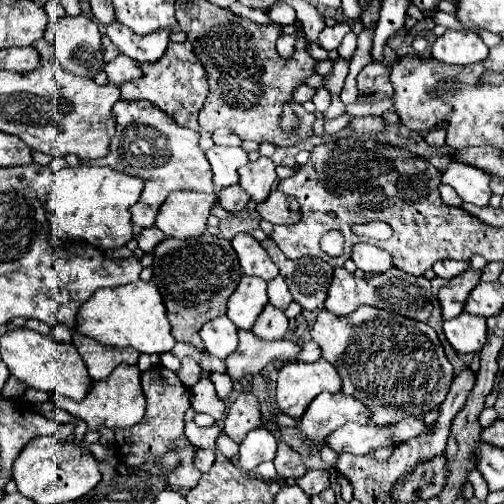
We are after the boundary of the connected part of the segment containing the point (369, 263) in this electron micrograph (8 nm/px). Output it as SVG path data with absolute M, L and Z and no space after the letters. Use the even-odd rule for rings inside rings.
M357 243L353 249L353 261L365 273L385 273L393 267L391 255L369 243Z

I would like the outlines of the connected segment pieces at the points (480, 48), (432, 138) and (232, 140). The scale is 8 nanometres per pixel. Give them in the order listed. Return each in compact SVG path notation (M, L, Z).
M447 29L431 47L431 55L447 65L471 65L487 57L489 49L483 39L473 31Z
M433 129L425 135L425 141L431 145L431 147L443 147L445 145L445 129Z
M217 129L213 133L213 141L215 145L241 145L243 143L243 139L229 129Z

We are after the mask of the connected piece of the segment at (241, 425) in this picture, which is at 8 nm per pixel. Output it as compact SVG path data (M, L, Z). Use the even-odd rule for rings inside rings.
M241 393L229 407L225 417L225 435L229 435L235 443L241 443L247 433L261 425L259 401L253 393Z

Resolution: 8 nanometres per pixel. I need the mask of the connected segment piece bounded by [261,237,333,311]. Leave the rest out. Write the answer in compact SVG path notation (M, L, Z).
M271 237L261 241L263 249L269 253L273 263L279 267L285 277L293 301L299 303L305 311L323 309L329 285L333 281L333 267L323 259L303 257L299 261L287 259Z

